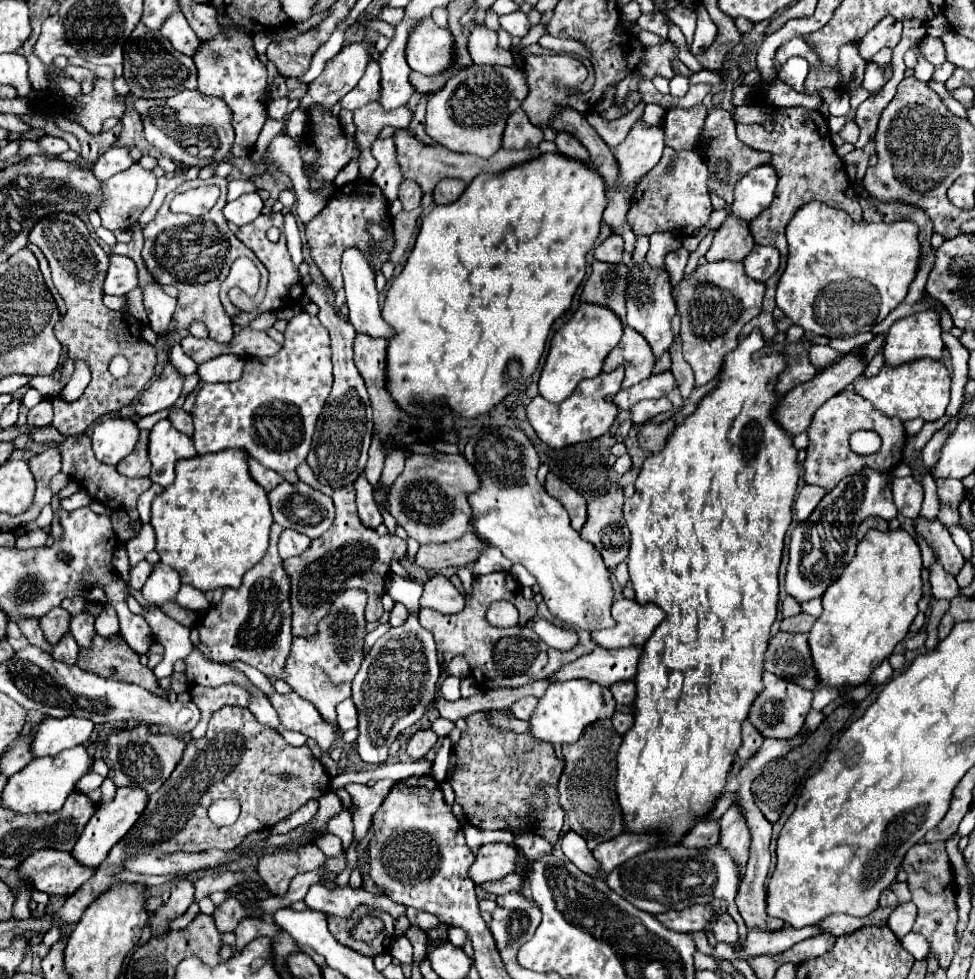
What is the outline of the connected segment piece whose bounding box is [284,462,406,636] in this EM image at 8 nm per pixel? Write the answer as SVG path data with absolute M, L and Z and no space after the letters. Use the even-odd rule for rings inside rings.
M304 462L298 466L298 478L312 488L328 494L334 500L336 506L336 518L334 524L328 532L324 532L320 538L312 540L310 548L302 552L302 556L296 556L292 560L284 560L284 568L292 580L292 592L290 592L290 602L292 602L292 632L294 636L310 636L316 632L318 620L326 616L332 600L342 594L348 588L362 588L368 592L368 606L366 606L366 620L378 620L384 612L382 608L382 596L384 596L384 586L386 586L386 576L390 574L390 564L392 560L400 560L406 556L406 542L398 538L396 534L380 536L376 530L366 528L356 512L354 504L354 486L348 484L344 488L330 488L322 486L310 466Z

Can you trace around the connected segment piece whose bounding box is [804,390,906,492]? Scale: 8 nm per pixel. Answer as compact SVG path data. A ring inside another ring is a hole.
M842 390L840 394L832 396L822 408L818 408L808 428L808 436L810 436L810 444L804 460L804 480L808 484L818 484L826 492L832 492L834 486L844 476L858 472L858 468L872 466L879 472L889 471L894 464L902 460L902 448L906 442L906 432L902 422L898 418L888 418L882 412L874 410L872 404L862 400L862 396L858 396L854 390ZM854 430L876 430L882 436L882 448L870 456L860 456L852 452L848 446L848 438Z

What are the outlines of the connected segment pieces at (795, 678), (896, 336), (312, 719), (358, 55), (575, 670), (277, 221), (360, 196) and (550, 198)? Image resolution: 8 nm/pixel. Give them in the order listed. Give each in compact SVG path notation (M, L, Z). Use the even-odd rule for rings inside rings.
M778 632L766 650L764 670L808 690L814 690L820 682L806 634Z
M934 308L896 320L886 334L886 364L898 366L926 356L940 360L944 350L940 334L940 312Z
M296 692L274 694L274 696L270 696L270 702L276 708L276 712L278 712L278 716L286 728L298 730L298 732L302 732L308 738L314 738L318 742L323 753L320 761L331 777L337 776L337 763L333 759L329 759L327 752L328 748L332 746L332 742L340 736L340 730L336 726L328 724L316 712L316 706L310 704L308 700L300 698Z
M362 40L350 46L344 46L332 60L326 62L324 72L308 84L306 96L300 100L300 108L310 108L312 104L320 104L328 110L348 94L358 80L362 78L368 62L370 62L370 42Z
M628 646L628 648L596 648L590 654L584 654L572 664L566 664L550 680L572 680L572 678L586 678L598 682L602 686L616 684L620 680L634 680L638 670L638 660L644 652L644 646Z
M282 214L258 216L252 224L248 224L246 228L240 228L240 232L238 232L240 242L242 242L244 246L248 246L248 248L258 256L258 260L268 268L268 274L270 274L270 282L268 282L268 288L266 288L266 296L264 296L262 304L260 304L256 310L252 310L252 312L240 312L232 302L228 302L228 298L226 298L224 292L220 294L220 300L222 300L222 304L224 304L226 312L228 312L228 316L230 316L232 322L238 324L238 326L246 326L250 320L254 320L254 318L256 318L258 314L262 314L262 312L268 312L268 310L274 310L274 312L276 312L276 310L280 310L280 306L294 304L294 302L298 302L300 296L304 294L304 288L302 288L302 284L300 284L298 268L292 264L290 254L288 254L288 250L286 250L284 232L282 232L282 236L280 236L278 242L270 242L270 240L266 238L266 230L268 230L270 226L276 226L276 228L284 230L284 216L282 216Z
M360 178L352 184L338 188L334 192L334 196L326 202L324 210L306 226L306 240L310 246L310 256L334 292L342 290L344 282L342 282L342 274L340 274L340 258L342 258L342 252L350 246L358 248L366 256L374 274L382 272L382 266L388 262L390 252L394 250L394 244L396 244L390 220L392 218L388 214L388 200L382 194L382 190L372 180ZM368 224L380 224L380 226L388 228L386 238L374 240L372 234L368 232Z
M544 152L540 156L534 156L532 160L526 160L518 166L512 166L502 172L486 172L478 174L464 194L452 202L452 204L440 204L434 206L422 220L420 234L416 238L416 244L408 256L408 262L400 276L392 280L390 290L386 294L386 302L382 308L382 318L396 330L392 340L388 342L388 382L386 388L394 396L398 404L406 412L414 412L414 404L430 404L430 402L442 402L444 406L448 404L454 414L460 414L464 418L474 418L478 414L488 412L496 404L502 402L504 396L508 396L514 388L524 384L532 372L538 366L538 360L544 352L548 332L554 324L556 318L560 318L572 304L574 292L580 286L580 282L586 276L586 252L594 246L598 234L600 234L600 224L602 224L602 214L608 206L606 198L606 184L602 176L596 172L596 168L590 162L582 160L572 160L560 152Z

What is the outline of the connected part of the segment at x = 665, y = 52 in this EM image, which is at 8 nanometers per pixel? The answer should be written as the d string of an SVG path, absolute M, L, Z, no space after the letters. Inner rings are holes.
M666 40L662 44L648 46L646 54L644 54L644 60L640 62L640 66L636 70L640 70L640 74L646 76L646 78L662 74L670 80L670 78L674 78L672 62L676 58L678 58L678 46L672 40Z

